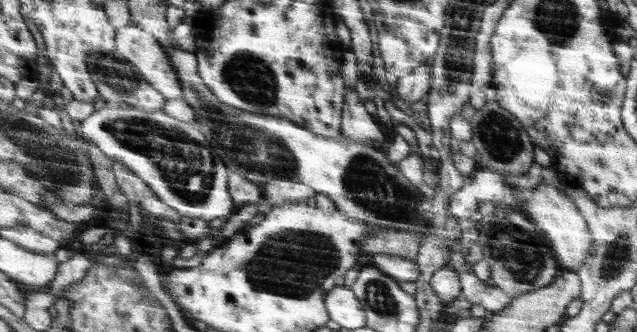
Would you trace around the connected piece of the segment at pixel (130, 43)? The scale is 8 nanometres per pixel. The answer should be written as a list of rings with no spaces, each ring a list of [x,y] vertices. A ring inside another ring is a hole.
[[[134,23],[121,27],[117,31],[117,52],[130,61],[142,74],[144,80],[156,88],[166,100],[182,98],[185,91],[180,85],[182,83],[181,77],[178,76],[177,69],[173,67],[164,46],[156,36]]]

